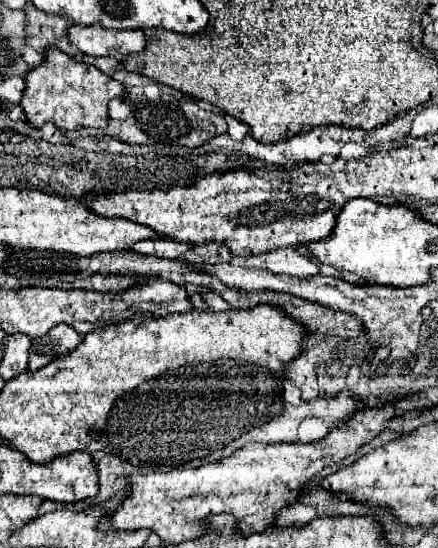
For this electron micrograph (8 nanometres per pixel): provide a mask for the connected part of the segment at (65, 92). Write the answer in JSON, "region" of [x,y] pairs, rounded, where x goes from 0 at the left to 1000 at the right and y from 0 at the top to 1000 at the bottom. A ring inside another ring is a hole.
{"region":[[[110,88],[100,95],[96,117],[59,135],[59,161],[46,193],[59,208],[59,223],[78,234],[96,234],[105,223],[137,237],[242,234],[247,186],[274,175],[283,175],[283,157],[274,150],[233,135],[219,120],[174,113],[132,88]]]}

